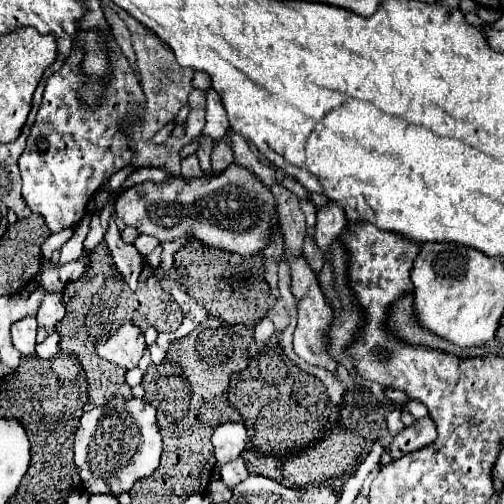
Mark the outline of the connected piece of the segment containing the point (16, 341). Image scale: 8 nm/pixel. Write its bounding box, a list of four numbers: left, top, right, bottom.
[11,316,37,356]

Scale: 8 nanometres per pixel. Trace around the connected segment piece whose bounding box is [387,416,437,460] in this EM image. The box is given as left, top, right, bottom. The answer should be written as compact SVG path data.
M429 416L419 418L413 426L405 426L397 436L393 436L387 452L393 460L405 456L411 450L419 450L435 440L435 424Z

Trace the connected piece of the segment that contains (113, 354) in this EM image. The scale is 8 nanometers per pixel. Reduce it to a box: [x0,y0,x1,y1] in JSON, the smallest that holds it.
[107,322,145,370]

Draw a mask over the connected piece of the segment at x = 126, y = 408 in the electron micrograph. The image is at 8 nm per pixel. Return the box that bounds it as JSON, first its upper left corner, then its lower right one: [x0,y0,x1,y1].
[75,398,163,496]

